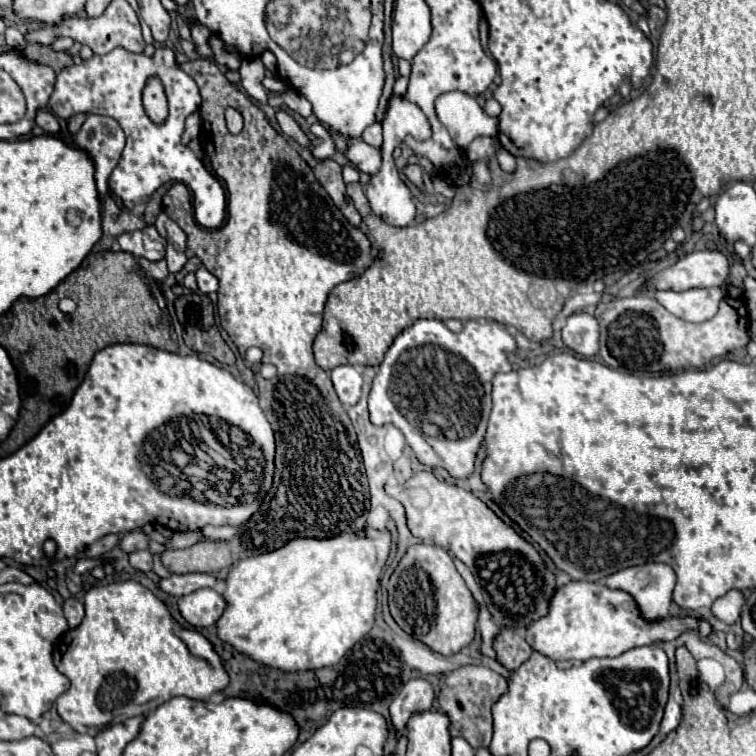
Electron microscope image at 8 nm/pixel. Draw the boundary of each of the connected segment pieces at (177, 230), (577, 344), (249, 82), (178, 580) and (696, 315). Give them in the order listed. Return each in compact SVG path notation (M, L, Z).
M159 213L155 227L157 227L159 235L167 241L165 261L167 261L169 273L179 273L183 269L183 265L187 263L187 257L185 257L185 239L187 237L185 237L183 229L173 219L169 219L165 213Z
M573 313L561 331L563 343L583 357L593 357L599 351L599 325L593 315Z
M259 57L243 59L239 73L241 73L241 85L247 91L247 95L259 103L268 104L267 91L261 85L261 77L265 77L265 67L263 67L261 59Z
M187 573L187 575L169 575L165 579L159 581L159 589L175 595L175 597L183 597L189 595L201 587L213 587L217 583L217 579L213 575L207 573Z
M687 289L681 293L655 293L655 299L675 317L689 323L709 321L723 299L723 289Z

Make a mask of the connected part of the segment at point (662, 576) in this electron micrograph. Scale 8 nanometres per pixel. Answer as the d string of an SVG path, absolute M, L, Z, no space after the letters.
M645 563L613 573L607 577L607 587L627 591L635 599L641 617L653 623L669 615L675 571L665 563Z

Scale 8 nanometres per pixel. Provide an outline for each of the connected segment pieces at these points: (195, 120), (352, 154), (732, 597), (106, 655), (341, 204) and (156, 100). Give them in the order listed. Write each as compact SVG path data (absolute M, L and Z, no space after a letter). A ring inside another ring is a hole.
M191 113L185 121L185 133L183 133L185 145L199 135L199 129L201 129L201 117L199 117L199 113Z
M353 141L347 147L347 157L353 167L367 175L375 175L381 169L381 151L365 141Z
M729 591L723 597L719 597L713 605L711 605L711 615L727 625L735 623L741 615L741 607L743 607L745 599L741 591Z
M123 581L93 587L83 603L85 619L79 627L65 631L53 649L55 667L71 681L69 691L55 701L57 713L77 733L93 733L123 719L147 715L157 709L157 705L179 695L195 701L209 701L213 693L223 691L229 683L229 675L221 669L221 659L213 651L213 645L209 645L201 633L177 625L165 603L141 583Z
M333 159L319 161L317 167L315 167L315 177L323 185L323 189L329 193L333 203L341 209L345 219L351 225L359 227L361 225L361 215L357 213L357 209L353 207L353 201L349 199L349 195L345 191L345 183L343 183L343 177L341 177L341 167Z
M149 81L149 85L145 87L143 103L145 103L149 117L153 117L153 121L165 121L167 101L165 101L165 93L163 93L159 81Z

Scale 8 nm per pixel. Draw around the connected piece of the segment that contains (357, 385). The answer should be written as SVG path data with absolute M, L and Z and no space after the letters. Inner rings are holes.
M341 365L331 371L331 381L343 405L355 405L361 397L363 377L353 365Z

